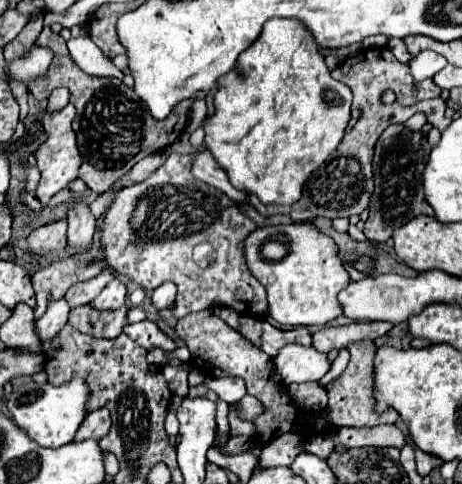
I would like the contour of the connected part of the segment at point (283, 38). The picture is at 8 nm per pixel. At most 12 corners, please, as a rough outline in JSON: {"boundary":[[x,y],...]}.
{"boundary":[[298,19],[268,21],[214,95],[234,187],[292,205],[352,91]]}

